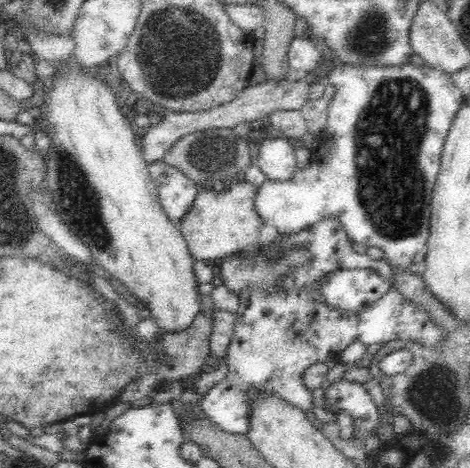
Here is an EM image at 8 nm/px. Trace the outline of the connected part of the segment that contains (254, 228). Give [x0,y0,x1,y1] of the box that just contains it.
[178,180,263,265]

